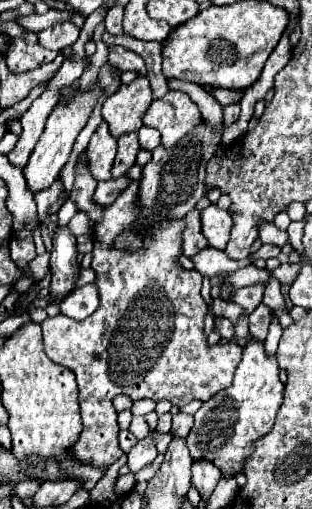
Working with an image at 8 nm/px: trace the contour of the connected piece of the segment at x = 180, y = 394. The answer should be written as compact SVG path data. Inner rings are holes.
M135 179L117 199L113 205L105 207L105 215L95 223L91 239L93 239L93 261L91 269L95 271L95 287L99 291L99 309L83 319L75 321L65 315L57 315L53 319L45 319L43 339L45 339L45 353L51 361L67 367L75 373L79 385L79 405L83 415L83 431L79 441L73 445L73 455L83 463L91 463L95 467L109 467L113 465L123 451L119 449L119 425L117 425L117 411L113 407L113 397L123 393L137 399L167 399L175 407L183 407L193 399L207 401L217 391L225 389L233 381L233 373L241 361L243 349L239 345L209 345L207 335L203 331L203 321L207 313L207 305L201 297L201 273L187 271L179 265L181 255L181 233L185 229L183 219L161 219L157 223L143 225L141 223L141 207L139 207L139 179ZM139 229L143 245L137 251L117 249L115 239L123 231Z

